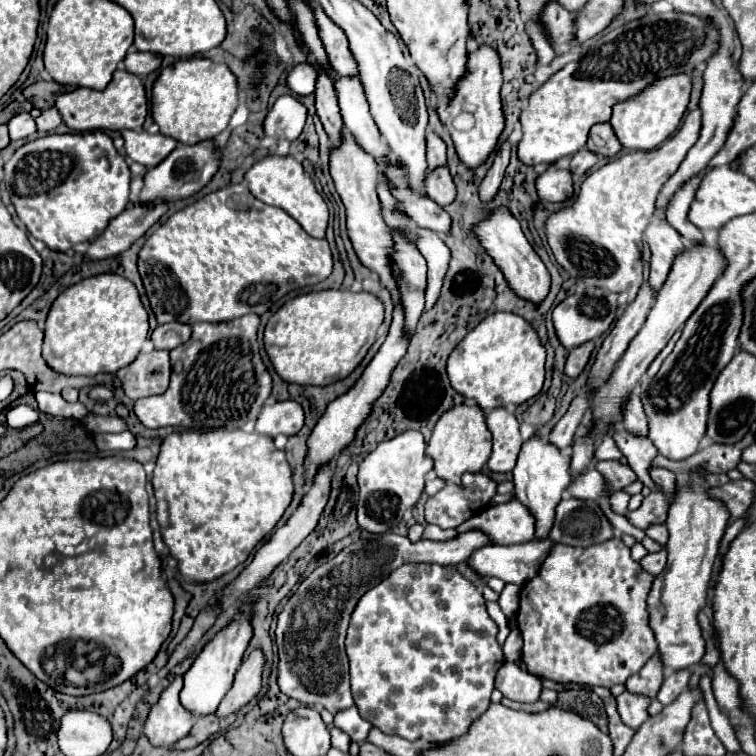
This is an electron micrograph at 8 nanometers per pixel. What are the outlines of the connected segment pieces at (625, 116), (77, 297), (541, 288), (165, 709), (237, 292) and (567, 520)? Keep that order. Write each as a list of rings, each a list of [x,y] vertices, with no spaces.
[[[674,74],[654,80],[648,88],[640,90],[630,100],[624,100],[614,106],[610,124],[620,144],[628,150],[652,150],[660,146],[680,124],[690,98],[692,80],[688,74]]]
[[[98,274],[92,278],[86,278],[70,288],[66,288],[52,304],[46,328],[44,328],[44,348],[42,356],[48,362],[52,370],[66,370],[66,376],[94,376],[98,372],[118,372],[122,366],[128,366],[138,352],[142,350],[142,344],[148,338],[148,312],[140,300],[140,294],[136,286],[118,276],[118,274]]]
[[[506,206],[494,208],[484,220],[480,220],[478,224],[472,226],[472,232],[478,236],[486,254],[490,254],[494,264],[502,270],[504,278],[508,280],[508,286],[512,288],[512,292],[516,292],[516,296],[520,296],[532,304],[540,304],[548,296],[550,272],[544,266],[544,262],[538,258],[538,254],[532,250],[532,246],[528,244],[524,232],[520,228],[520,222],[510,214],[510,210]]]
[[[176,676],[170,686],[160,694],[160,700],[150,708],[144,724],[144,734],[154,746],[172,746],[184,738],[194,726],[194,714],[180,702],[182,676]]]
[[[226,186],[206,194],[194,204],[172,214],[146,240],[138,256],[138,270],[158,324],[164,322],[228,322],[244,314],[264,314],[288,292],[318,284],[332,272],[332,256],[326,256],[326,240],[314,240],[286,212],[264,206],[246,186]]]
[[[564,498],[556,508],[556,524],[550,538],[560,544],[588,548],[612,540],[614,528],[596,502]]]

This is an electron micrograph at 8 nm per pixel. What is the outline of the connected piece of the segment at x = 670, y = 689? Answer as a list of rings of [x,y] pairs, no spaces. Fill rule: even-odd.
[[[686,670],[686,672],[670,672],[666,676],[660,692],[658,692],[658,700],[664,706],[672,704],[684,692],[684,688],[688,686],[688,680],[690,680],[690,670]]]

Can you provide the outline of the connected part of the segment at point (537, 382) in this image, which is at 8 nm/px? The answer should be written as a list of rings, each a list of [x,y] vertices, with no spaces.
[[[498,312],[482,320],[450,354],[448,378],[452,388],[474,400],[484,412],[494,408],[520,406],[534,398],[544,384],[546,350],[540,344],[536,330],[518,314]]]

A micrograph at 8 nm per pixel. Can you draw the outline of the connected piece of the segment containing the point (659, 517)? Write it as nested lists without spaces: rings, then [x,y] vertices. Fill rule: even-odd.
[[[651,492],[644,497],[640,508],[626,512],[626,518],[632,526],[646,530],[654,522],[662,524],[666,520],[666,514],[668,514],[668,502],[666,502],[664,494],[662,492]]]

